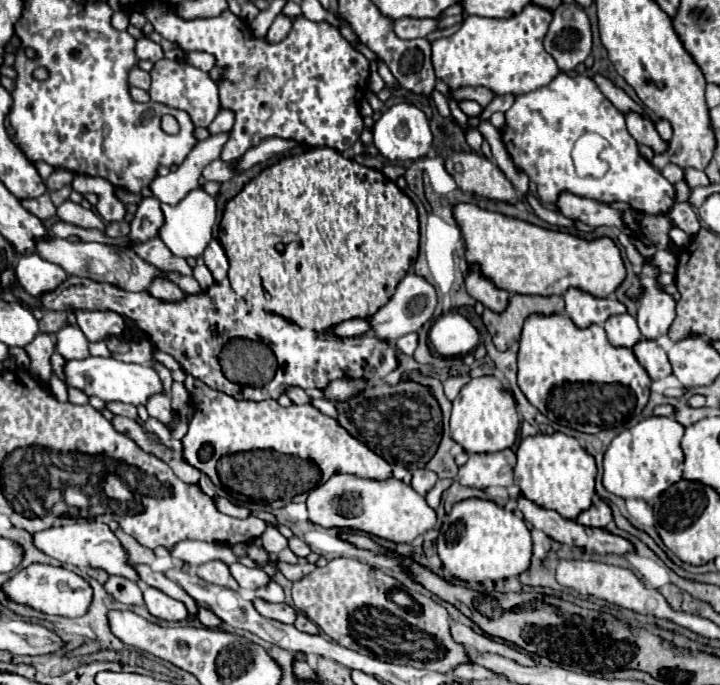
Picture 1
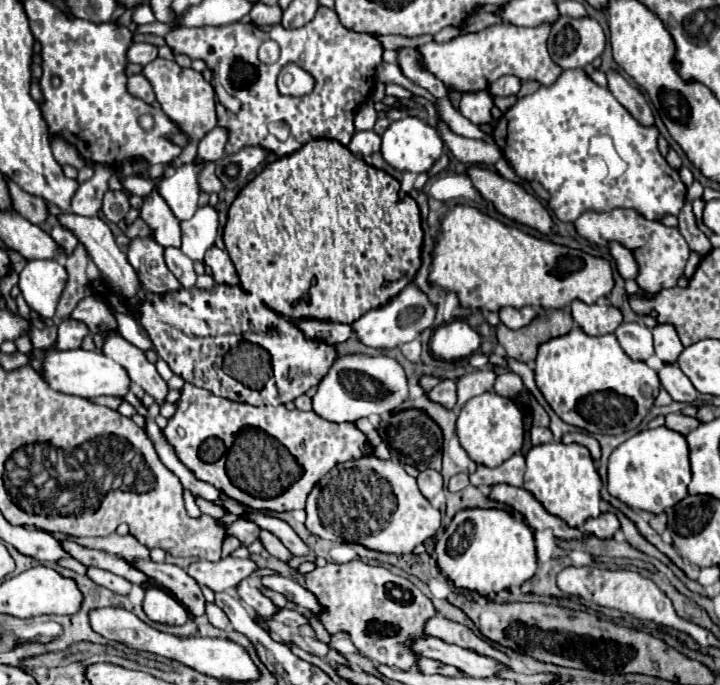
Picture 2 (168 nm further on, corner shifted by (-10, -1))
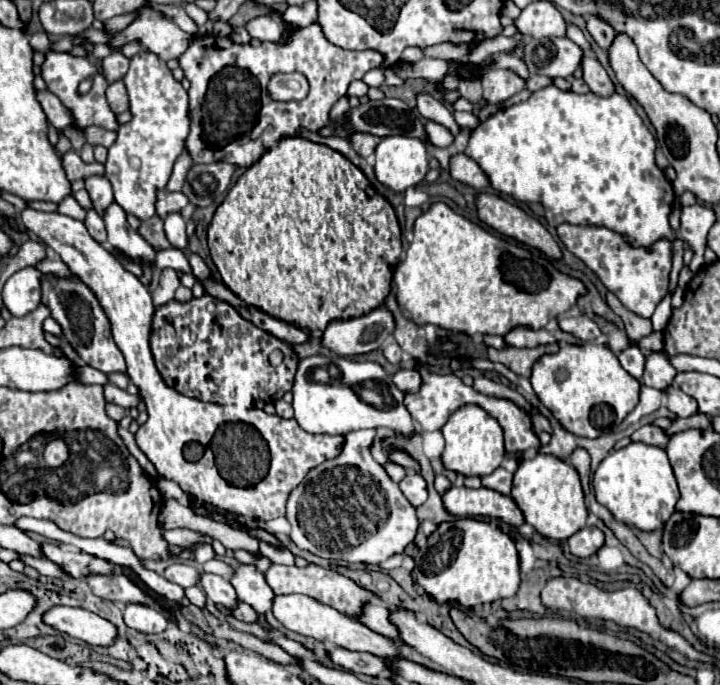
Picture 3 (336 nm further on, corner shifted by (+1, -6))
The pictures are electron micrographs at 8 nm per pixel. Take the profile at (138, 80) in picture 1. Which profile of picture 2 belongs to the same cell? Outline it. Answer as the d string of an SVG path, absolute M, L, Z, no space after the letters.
M134 74L128 78L128 90L130 90L130 94L134 94L136 98L142 98L148 104L156 102L156 94L152 90L152 84L142 74Z

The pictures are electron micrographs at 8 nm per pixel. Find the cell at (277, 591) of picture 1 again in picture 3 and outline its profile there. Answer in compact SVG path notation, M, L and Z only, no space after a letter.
M239 563L231 575L231 585L237 593L237 599L251 605L259 615L265 615L273 607L273 589L265 581L265 573L255 565Z

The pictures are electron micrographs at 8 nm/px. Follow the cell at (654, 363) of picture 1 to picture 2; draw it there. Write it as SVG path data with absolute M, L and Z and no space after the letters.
M662 364L662 368L658 370L658 378L662 382L662 388L672 396L672 400L688 402L688 404L696 400L698 396L696 388L676 364Z

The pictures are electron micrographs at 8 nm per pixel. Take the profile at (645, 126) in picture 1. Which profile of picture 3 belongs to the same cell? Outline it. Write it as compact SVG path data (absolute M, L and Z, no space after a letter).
M583 55L581 59L581 71L583 71L583 79L587 81L589 89L595 93L595 95L611 95L615 91L607 71L601 67L601 63L597 61L595 55Z

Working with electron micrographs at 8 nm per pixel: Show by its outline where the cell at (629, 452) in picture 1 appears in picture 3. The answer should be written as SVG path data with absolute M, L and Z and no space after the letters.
M629 443L619 451L611 451L593 473L593 489L597 501L605 505L617 521L641 531L661 529L673 515L679 499L677 481L667 453L645 443Z

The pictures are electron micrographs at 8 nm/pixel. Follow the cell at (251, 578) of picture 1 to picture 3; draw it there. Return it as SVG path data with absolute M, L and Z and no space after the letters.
M277 595L273 601L273 615L291 631L313 637L325 645L337 645L349 651L365 651L383 659L391 659L391 657L399 657L397 647L393 645L393 641L389 641L387 637L373 633L369 627L357 623L355 619L339 613L337 609L323 605L307 595Z

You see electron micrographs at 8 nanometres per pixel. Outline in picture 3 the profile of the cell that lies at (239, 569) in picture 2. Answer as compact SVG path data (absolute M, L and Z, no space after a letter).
M171 563L165 571L163 571L163 577L171 583L177 583L181 587L191 587L191 585L197 585L197 575L199 571L191 565L185 565L185 563Z

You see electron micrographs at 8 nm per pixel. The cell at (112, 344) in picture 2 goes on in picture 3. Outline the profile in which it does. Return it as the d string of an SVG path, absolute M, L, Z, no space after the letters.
M51 273L41 275L41 303L49 307L51 317L63 329L65 341L75 349L75 353L83 359L85 365L91 365L103 373L125 373L125 359L111 337L111 323L103 307L99 305L95 293L79 277L57 277Z

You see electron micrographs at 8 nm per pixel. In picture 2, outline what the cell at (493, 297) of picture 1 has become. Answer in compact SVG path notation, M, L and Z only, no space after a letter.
M508 306L508 308L500 308L500 320L508 326L508 328L512 328L512 330L518 330L518 328L522 328L522 326L526 326L534 316L536 316L536 310L532 308L520 308L520 310L516 310L516 308L512 308L512 306Z

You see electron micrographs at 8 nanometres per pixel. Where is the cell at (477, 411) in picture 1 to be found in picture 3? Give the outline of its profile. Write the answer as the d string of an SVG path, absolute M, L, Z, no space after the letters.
M473 405L459 407L447 419L441 433L445 439L445 449L441 453L441 461L443 461L445 469L451 469L463 477L473 477L473 475L485 477L485 475L493 473L505 457L503 431L499 427L499 423L487 411L481 411L481 407L473 407Z

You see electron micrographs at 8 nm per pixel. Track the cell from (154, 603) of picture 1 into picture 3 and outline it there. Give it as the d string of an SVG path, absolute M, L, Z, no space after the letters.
M127 605L123 611L123 621L127 627L141 633L163 633L167 627L167 619L153 607Z

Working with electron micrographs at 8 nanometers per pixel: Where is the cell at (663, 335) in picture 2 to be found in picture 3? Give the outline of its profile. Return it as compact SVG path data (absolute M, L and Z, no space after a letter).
M655 351L647 355L647 363L645 363L645 373L643 373L643 383L649 387L655 387L659 391L667 391L673 385L677 371L675 367L669 363L665 351Z

